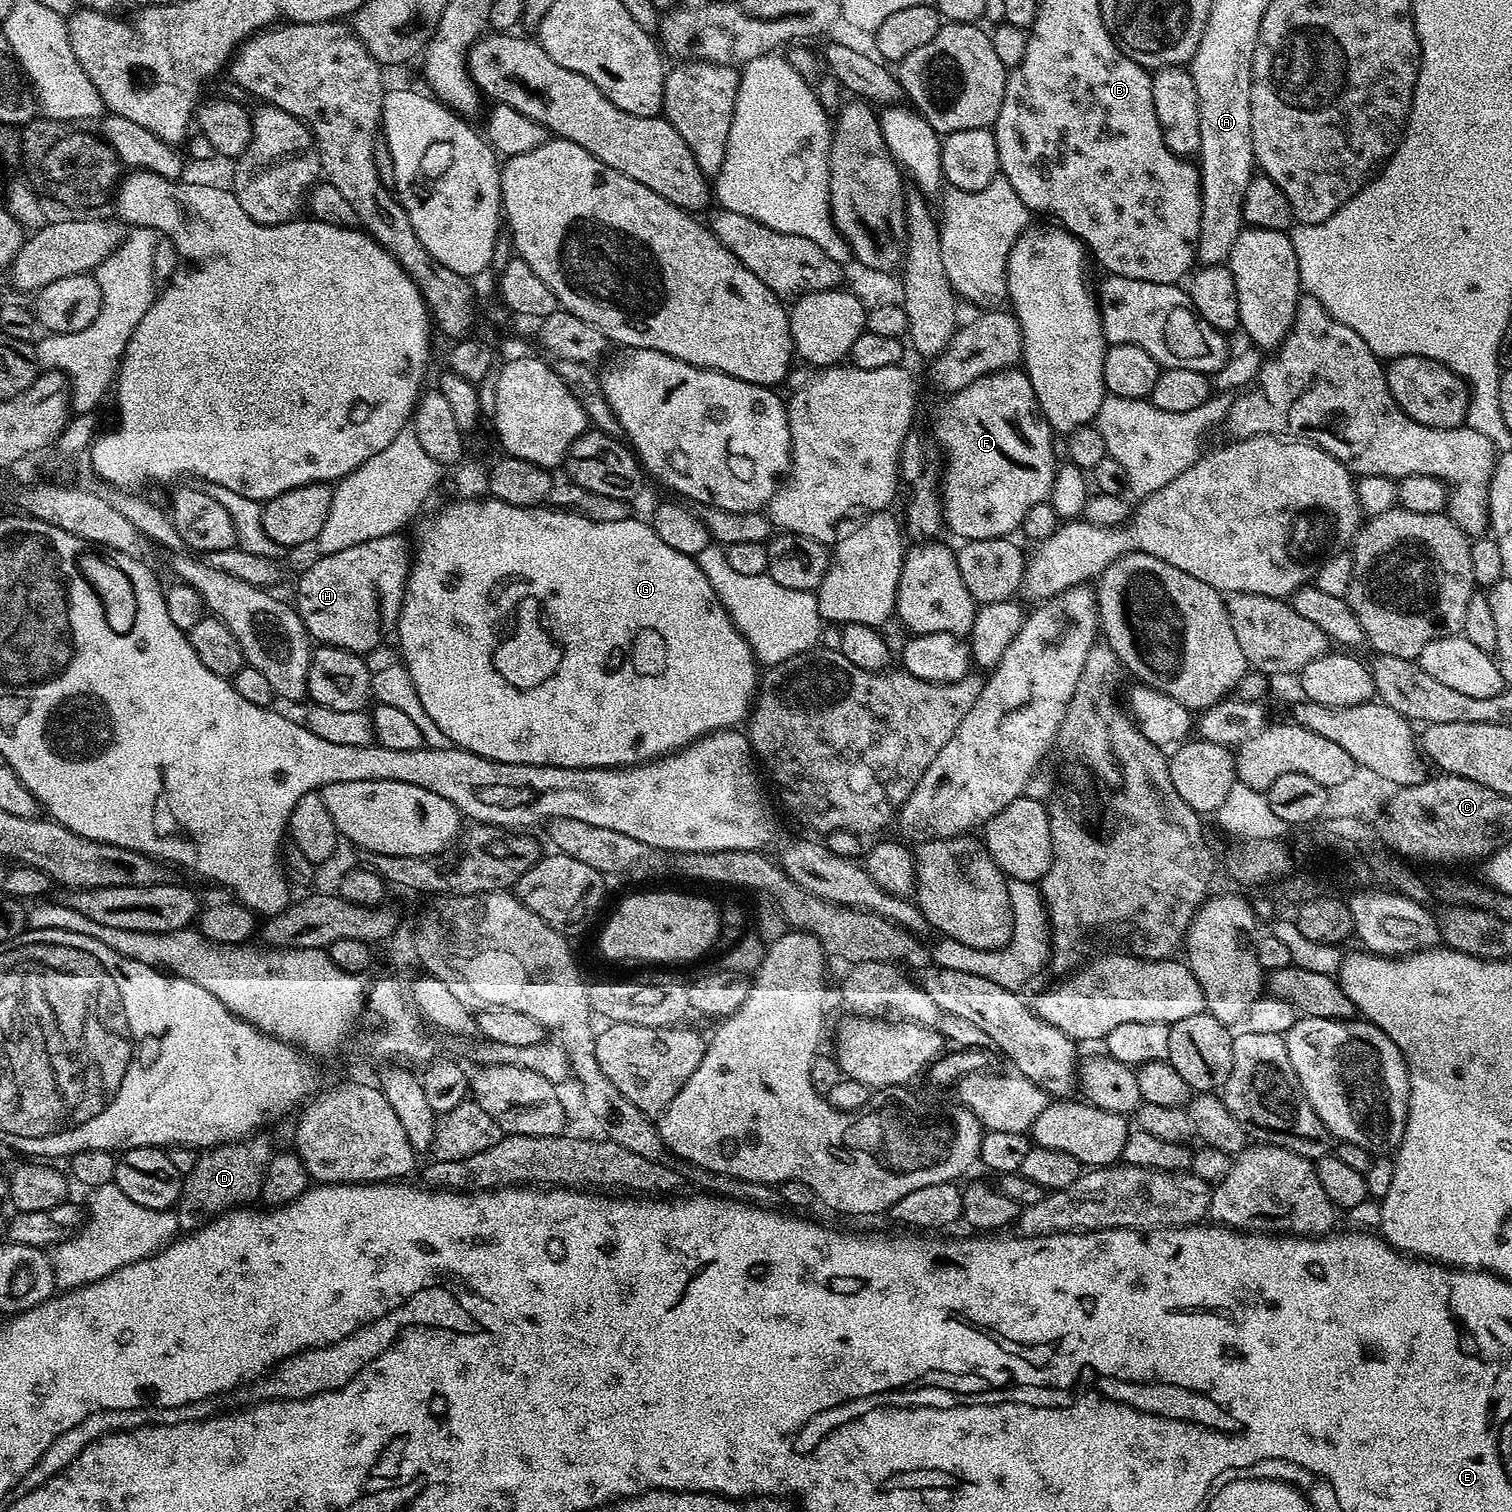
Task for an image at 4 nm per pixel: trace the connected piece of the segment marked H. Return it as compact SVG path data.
M390 533L371 538L361 545L347 547L334 554L317 555L312 565L300 576L296 584L294 607L304 623L309 637L317 645L344 648L347 652L366 654L385 639L384 631L391 629L400 616L400 604L404 600L404 587L410 567L410 540L404 534Z

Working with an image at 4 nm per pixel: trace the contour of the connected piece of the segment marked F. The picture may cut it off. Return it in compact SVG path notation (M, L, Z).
M1019 367L1005 368L1003 372L991 372L966 386L962 390L951 393L947 397L948 401L940 408L940 417L936 420L936 436L944 443L944 452L948 455L948 464L943 465L942 479L938 485L940 494L940 506L944 514L944 524L953 532L954 535L960 536L961 541L966 540L989 540L990 538L1008 538L1013 535L1020 527L1020 523L1026 518L1026 510L1030 506L1038 506L1045 503L1051 497L1052 483L1056 477L1058 459L1056 460L1056 448L1052 445L1054 433L1052 428L1046 422L1042 410L1036 401L1034 386L1030 386L1030 378L1027 372Z

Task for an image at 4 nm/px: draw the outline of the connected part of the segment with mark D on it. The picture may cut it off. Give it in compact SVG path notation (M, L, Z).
M253 1134L230 1144L218 1144L199 1153L193 1172L184 1176L180 1203L175 1207L181 1229L195 1230L233 1208L260 1200L264 1173L274 1155L271 1138L260 1135L264 1134Z

